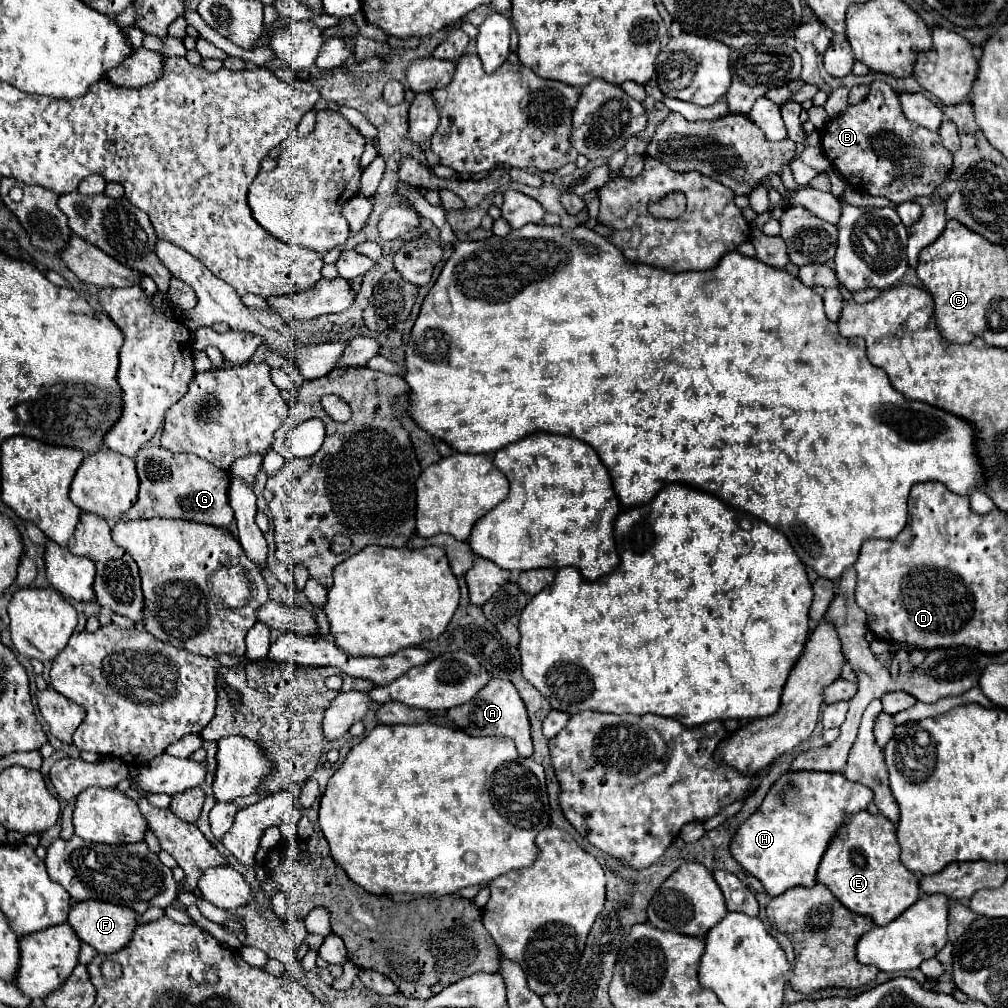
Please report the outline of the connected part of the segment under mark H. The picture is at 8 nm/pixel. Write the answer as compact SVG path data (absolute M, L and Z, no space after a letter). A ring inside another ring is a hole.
M787 771L769 789L761 807L737 829L731 853L773 897L791 887L813 887L819 861L839 827L849 815L865 811L871 801L873 791L869 787L851 783L841 773Z

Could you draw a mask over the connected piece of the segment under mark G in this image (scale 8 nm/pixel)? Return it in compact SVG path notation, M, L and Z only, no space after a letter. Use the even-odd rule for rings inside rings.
M141 447L135 457L135 463L141 481L139 499L125 513L125 519L171 517L207 523L215 527L231 525L233 509L227 497L231 477L225 469L203 461L193 453L171 453L163 447Z

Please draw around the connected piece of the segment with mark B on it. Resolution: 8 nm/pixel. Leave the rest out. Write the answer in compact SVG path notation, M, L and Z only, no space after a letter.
M873 81L861 103L827 123L823 149L843 179L855 179L857 189L887 197L897 205L935 193L953 171L953 153L943 147L939 133L911 123L901 111L899 95L885 81Z

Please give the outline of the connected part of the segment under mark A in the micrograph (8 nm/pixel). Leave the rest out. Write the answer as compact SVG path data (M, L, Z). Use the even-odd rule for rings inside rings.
M491 677L487 687L483 687L483 691L479 691L479 695L475 695L475 699L471 699L471 703L465 703L463 707L449 709L447 719L451 723L455 723L459 729L463 729L467 735L473 735L473 737L481 737L481 735L511 737L517 745L519 755L525 755L525 757L533 755L533 743L531 743L531 733L529 733L531 727L529 727L527 709L523 705L517 689L513 687L513 683L507 681L507 679Z

